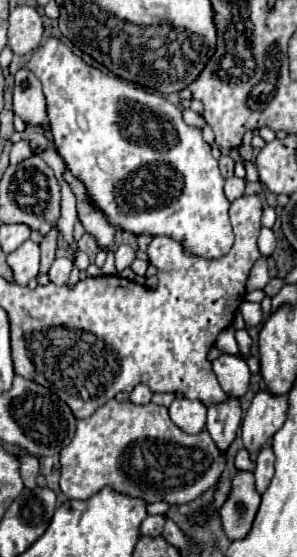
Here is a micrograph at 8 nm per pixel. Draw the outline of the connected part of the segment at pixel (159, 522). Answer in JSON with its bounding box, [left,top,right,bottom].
[140,516,164,536]

